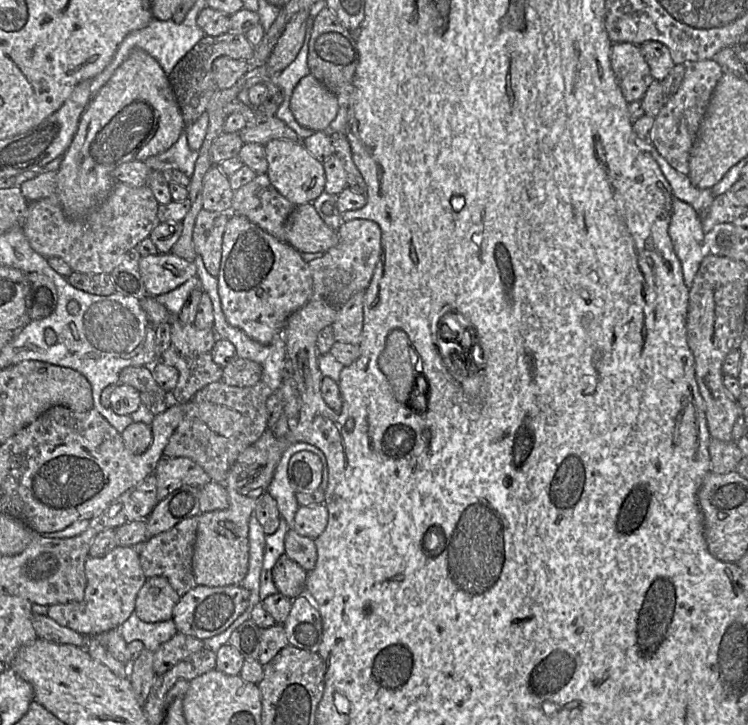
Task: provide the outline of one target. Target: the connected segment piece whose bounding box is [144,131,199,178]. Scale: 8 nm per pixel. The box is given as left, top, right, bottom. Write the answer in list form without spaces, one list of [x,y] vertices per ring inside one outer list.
[[[184,131],[168,150],[147,158],[144,160],[144,163],[151,170],[166,173],[170,170],[177,169],[191,178],[198,155],[198,151],[190,149]]]

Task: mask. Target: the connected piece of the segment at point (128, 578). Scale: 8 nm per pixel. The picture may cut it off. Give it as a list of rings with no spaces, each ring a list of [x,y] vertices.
[[[116,546],[101,558],[89,555],[85,575],[87,585],[83,600],[50,605],[46,615],[85,637],[118,629],[134,613],[137,594],[148,579],[141,568],[138,549]]]

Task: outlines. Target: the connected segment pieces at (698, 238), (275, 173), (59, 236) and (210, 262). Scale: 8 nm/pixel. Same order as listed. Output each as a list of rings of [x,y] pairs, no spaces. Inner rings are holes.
[[[677,198],[672,201],[668,234],[681,264],[684,283],[690,288],[700,263],[710,251],[704,237],[701,218],[691,205]]]
[[[274,139],[264,145],[267,176],[272,185],[295,206],[313,202],[325,188],[323,163],[315,159],[301,141]]]
[[[116,181],[106,200],[83,220],[68,219],[56,196],[29,202],[23,232],[32,249],[45,258],[61,258],[79,273],[110,274],[124,254],[143,239],[149,238],[151,231],[160,223],[158,207],[159,203],[148,185],[133,187]]]
[[[202,209],[197,215],[193,228],[192,238],[195,252],[202,258],[206,270],[212,276],[219,274],[223,234],[229,214]]]

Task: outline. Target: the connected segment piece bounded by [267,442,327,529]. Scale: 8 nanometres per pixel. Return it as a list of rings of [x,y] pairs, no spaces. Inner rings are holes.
[[[304,442],[292,444],[283,453],[272,481],[267,489],[267,492],[277,502],[280,517],[284,518],[289,529],[293,529],[294,516],[300,505],[296,499],[296,491],[291,486],[287,476],[287,466],[295,453],[304,450],[316,454],[321,459],[322,465],[327,465],[324,453],[314,445]]]

